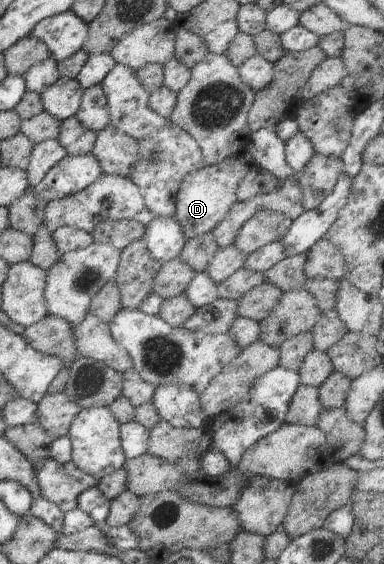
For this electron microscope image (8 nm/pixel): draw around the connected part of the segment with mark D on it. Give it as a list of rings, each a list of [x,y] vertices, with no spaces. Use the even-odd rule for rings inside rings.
[[[242,147],[220,162],[184,176],[175,196],[176,208],[173,218],[182,227],[186,238],[193,239],[195,236],[210,233],[221,220],[226,218],[230,207],[237,201],[238,183],[254,168],[257,169],[254,157],[246,147]]]

